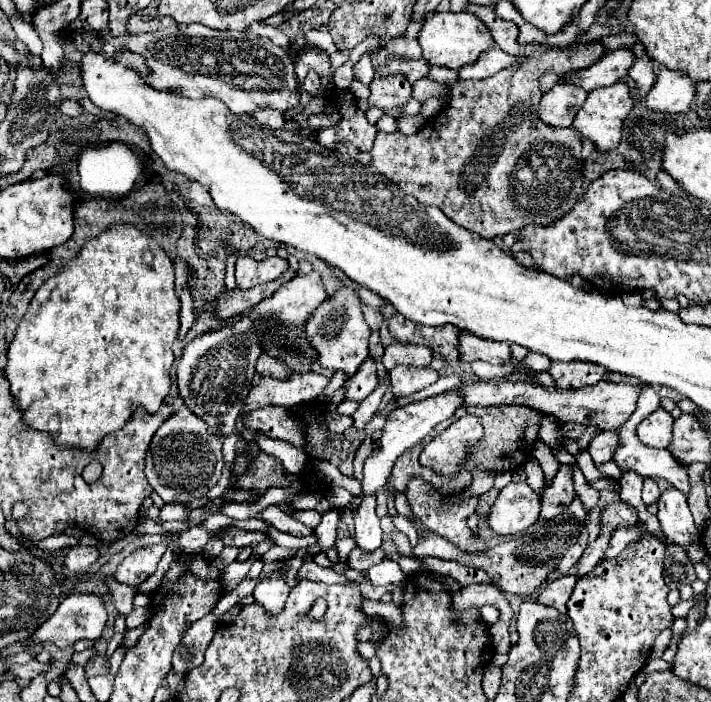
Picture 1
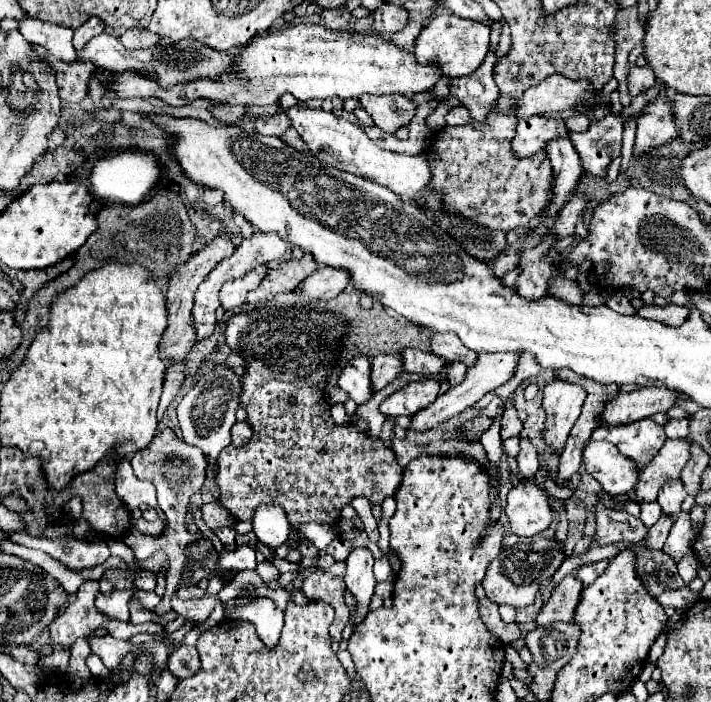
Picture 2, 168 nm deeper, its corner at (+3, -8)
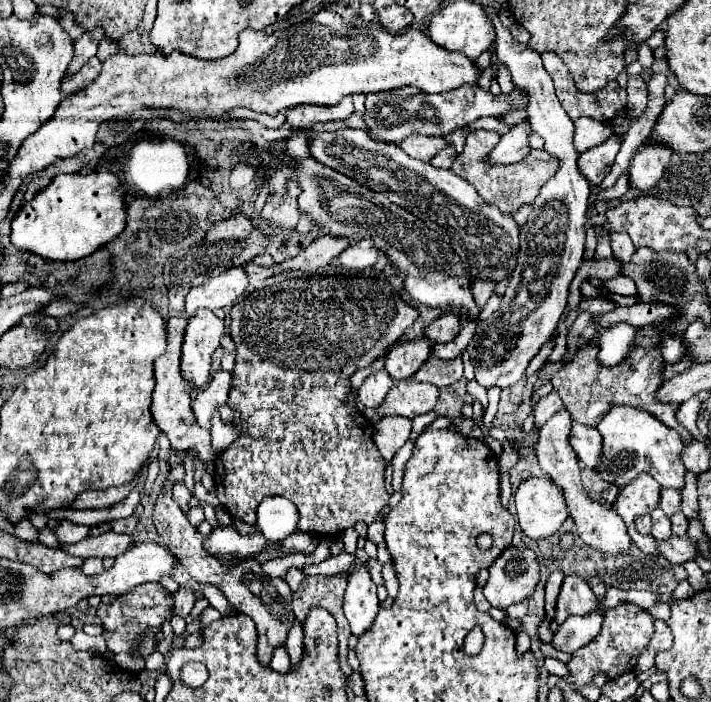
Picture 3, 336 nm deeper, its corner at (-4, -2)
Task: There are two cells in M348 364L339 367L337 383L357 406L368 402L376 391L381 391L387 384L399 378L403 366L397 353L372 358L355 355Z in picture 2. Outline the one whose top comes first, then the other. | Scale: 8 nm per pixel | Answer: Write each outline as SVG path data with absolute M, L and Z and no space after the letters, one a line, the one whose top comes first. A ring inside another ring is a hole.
M382 354L371 358L371 392L381 391L387 384L395 381L402 374L403 362L397 354Z
M355 355L344 367L339 367L339 388L343 389L349 399L357 403L357 406L369 401L374 394L370 386L371 358L365 355Z

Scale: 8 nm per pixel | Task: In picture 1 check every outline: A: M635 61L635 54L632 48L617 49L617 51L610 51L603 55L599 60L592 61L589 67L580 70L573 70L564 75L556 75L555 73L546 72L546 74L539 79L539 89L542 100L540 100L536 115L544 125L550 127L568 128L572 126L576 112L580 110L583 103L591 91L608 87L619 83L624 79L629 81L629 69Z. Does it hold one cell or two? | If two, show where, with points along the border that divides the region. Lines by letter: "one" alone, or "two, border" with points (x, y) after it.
A: two, border (587, 94), (580, 86), (564, 81), (557, 83), (543, 96)

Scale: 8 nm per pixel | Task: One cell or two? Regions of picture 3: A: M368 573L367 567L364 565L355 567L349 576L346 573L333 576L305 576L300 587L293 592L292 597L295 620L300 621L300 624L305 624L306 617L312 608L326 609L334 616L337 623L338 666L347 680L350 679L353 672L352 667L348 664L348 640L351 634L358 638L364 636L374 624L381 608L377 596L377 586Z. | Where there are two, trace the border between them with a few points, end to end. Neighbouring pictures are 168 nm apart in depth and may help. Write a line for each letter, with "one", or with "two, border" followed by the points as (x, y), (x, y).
A: two, border (348, 576), (343, 593), (342, 610), (351, 633)

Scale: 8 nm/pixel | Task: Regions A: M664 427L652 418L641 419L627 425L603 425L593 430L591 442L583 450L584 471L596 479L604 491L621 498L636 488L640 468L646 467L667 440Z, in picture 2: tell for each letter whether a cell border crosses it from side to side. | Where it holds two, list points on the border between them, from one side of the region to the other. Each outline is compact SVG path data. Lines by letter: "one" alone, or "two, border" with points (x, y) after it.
A: two, border (591, 442), (593, 440), (611, 442), (640, 467)

